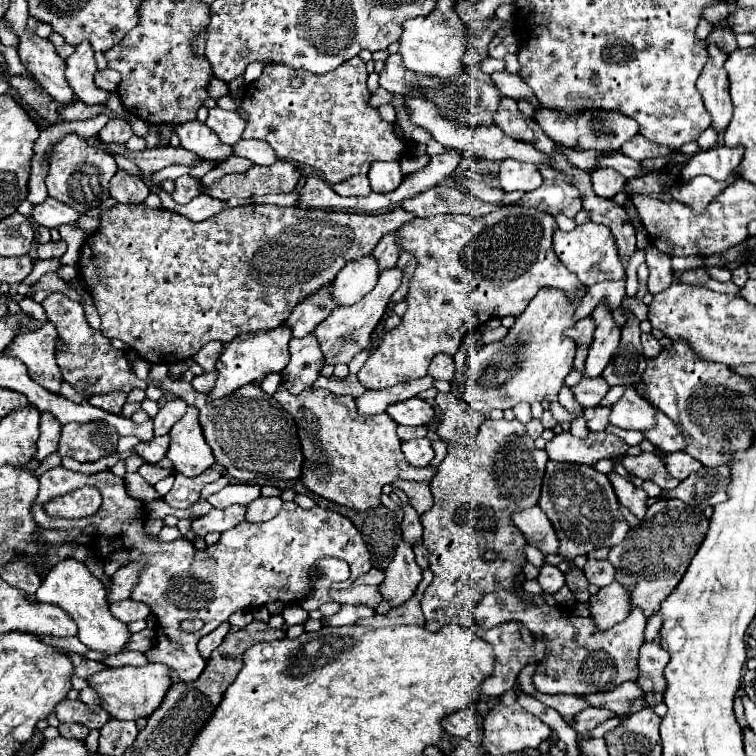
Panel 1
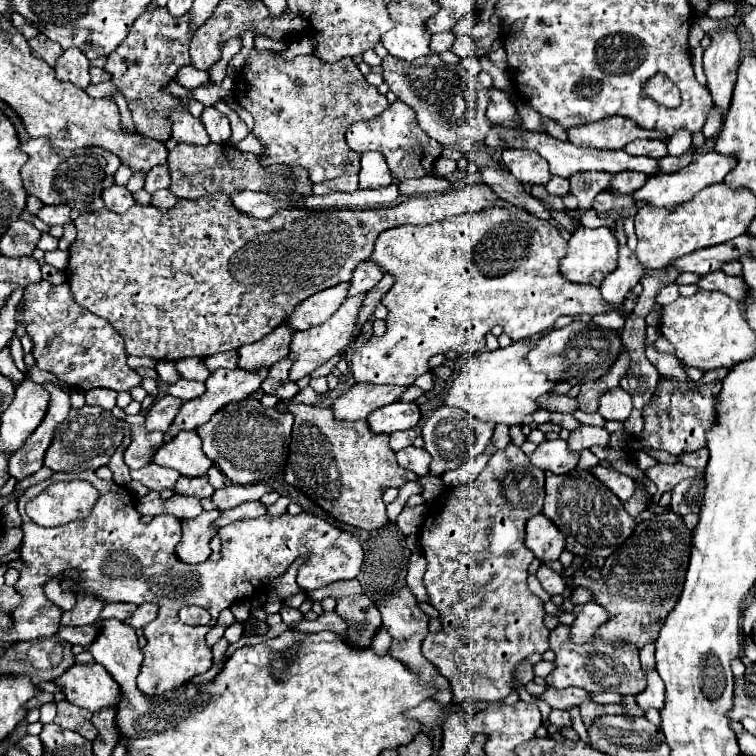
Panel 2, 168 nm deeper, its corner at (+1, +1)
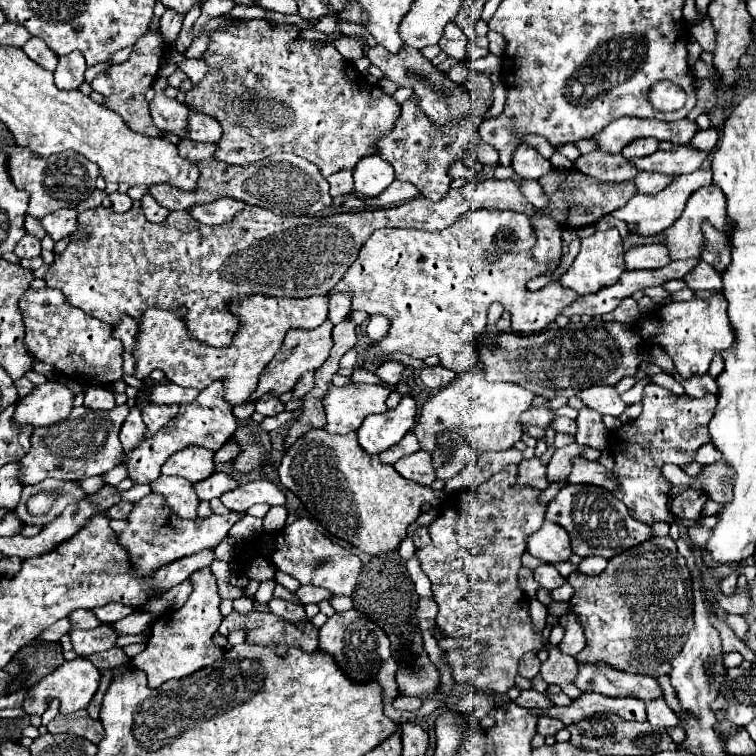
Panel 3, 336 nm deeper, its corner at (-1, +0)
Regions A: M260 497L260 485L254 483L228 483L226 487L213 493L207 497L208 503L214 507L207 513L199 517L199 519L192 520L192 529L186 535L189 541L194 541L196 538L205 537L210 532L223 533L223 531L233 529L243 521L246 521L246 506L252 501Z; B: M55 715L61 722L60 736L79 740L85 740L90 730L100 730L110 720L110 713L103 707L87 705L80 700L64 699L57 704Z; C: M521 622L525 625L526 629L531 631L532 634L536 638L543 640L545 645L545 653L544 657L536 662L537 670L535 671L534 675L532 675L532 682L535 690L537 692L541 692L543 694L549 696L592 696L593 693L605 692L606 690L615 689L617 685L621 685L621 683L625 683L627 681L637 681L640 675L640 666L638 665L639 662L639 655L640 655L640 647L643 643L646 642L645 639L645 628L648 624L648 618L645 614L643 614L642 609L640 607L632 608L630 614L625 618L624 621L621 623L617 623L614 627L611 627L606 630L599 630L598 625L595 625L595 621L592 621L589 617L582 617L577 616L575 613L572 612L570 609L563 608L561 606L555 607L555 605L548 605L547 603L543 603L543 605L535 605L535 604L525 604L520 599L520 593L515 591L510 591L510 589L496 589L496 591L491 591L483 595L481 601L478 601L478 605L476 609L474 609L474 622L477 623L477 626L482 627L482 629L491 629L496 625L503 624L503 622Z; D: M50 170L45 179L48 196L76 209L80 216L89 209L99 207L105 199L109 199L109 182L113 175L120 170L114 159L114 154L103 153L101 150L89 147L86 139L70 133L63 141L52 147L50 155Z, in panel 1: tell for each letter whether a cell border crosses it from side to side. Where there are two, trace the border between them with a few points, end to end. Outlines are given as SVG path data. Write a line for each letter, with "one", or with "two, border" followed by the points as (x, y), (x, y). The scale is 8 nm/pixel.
A: two, border (245, 506), (235, 503), (225, 508), (214, 508)
B: two, border (61, 723), (81, 723), (89, 730)
C: one
D: one

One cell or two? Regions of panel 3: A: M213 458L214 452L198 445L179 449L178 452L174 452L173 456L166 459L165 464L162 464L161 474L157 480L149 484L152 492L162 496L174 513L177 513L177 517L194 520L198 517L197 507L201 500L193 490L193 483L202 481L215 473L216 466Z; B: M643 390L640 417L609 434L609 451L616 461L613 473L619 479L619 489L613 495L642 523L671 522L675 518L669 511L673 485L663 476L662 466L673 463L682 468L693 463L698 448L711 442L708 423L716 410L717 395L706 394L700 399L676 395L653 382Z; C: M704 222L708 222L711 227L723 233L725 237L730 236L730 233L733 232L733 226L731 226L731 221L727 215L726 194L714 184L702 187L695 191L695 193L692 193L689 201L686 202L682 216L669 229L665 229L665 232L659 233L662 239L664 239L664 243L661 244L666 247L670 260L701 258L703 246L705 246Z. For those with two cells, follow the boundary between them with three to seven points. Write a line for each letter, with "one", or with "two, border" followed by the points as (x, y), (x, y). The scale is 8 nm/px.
A: two, border (161, 474), (181, 476), (192, 484)
B: one
C: one

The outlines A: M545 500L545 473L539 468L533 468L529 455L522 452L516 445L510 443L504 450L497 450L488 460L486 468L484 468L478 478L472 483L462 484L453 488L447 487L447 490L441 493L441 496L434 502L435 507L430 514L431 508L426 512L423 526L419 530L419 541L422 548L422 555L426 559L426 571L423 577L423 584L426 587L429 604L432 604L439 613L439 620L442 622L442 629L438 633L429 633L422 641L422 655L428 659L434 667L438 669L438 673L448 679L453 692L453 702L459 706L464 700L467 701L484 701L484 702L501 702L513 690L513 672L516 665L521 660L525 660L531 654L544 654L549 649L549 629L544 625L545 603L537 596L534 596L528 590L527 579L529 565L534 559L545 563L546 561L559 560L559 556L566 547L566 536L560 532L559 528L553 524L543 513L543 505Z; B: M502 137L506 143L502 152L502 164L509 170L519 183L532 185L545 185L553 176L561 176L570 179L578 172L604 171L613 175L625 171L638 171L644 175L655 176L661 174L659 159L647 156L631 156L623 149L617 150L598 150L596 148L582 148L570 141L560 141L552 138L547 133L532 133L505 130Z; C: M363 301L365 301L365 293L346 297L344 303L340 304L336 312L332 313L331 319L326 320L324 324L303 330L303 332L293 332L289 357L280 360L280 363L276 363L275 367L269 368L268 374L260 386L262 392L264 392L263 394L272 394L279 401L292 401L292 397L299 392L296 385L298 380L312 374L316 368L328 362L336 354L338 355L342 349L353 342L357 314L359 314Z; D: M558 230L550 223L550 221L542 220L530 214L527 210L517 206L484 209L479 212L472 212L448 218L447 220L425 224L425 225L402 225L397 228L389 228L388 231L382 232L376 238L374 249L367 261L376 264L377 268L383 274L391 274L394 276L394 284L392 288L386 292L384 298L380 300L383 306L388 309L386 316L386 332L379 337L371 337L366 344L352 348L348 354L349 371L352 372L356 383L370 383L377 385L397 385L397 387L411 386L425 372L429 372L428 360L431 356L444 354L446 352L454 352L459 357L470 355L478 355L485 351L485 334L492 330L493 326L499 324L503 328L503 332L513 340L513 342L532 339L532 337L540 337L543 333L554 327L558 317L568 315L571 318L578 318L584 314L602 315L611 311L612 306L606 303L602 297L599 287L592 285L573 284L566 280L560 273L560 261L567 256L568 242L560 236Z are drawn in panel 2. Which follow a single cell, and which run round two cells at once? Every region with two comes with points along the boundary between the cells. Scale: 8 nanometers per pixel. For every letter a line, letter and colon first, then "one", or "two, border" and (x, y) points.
A: two, border (541, 513), (536, 513), (524, 527), (523, 543), (535, 558)
B: two, border (504, 148), (524, 147), (535, 151), (547, 162), (548, 169), (553, 174)
C: two, border (289, 357), (291, 365), (288, 369), (288, 377), (295, 383)
D: one

